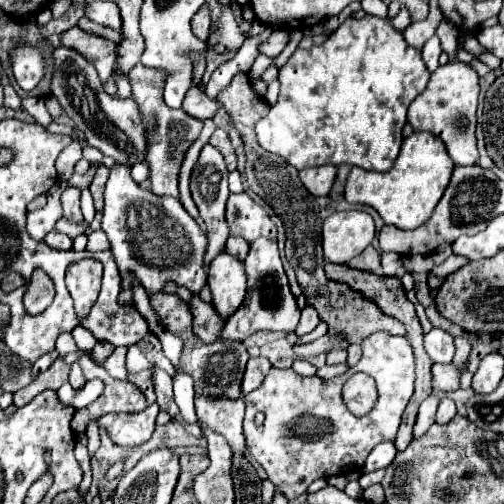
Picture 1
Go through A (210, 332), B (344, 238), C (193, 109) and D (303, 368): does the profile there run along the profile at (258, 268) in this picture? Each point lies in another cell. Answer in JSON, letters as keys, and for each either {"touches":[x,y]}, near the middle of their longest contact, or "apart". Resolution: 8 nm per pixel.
{"A":{"touches":[222,329]},"B":"apart","C":"apart","D":"apart"}

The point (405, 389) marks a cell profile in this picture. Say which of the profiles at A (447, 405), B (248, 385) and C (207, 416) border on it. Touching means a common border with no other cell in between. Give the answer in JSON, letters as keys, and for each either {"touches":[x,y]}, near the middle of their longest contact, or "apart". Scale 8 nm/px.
{"A":"apart","B":{"touches":[260,385]},"C":{"touches":[242,424]}}

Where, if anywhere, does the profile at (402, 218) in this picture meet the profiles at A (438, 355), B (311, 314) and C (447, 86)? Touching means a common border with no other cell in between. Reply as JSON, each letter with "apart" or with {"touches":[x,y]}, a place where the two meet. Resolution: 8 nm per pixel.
{"A":"apart","B":"apart","C":{"touches":[441,141]}}

